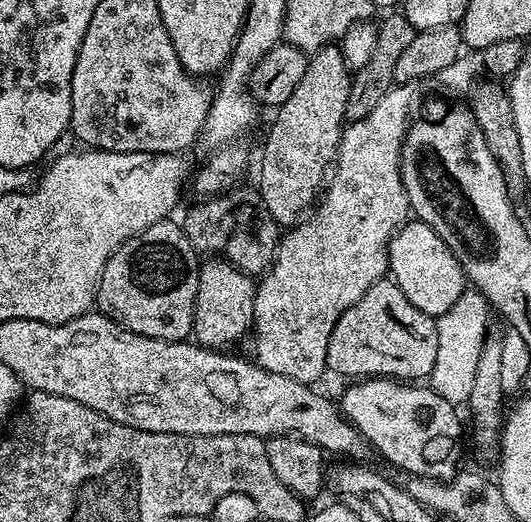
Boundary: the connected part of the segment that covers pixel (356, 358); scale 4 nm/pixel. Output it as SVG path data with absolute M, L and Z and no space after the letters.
M383 277L376 281L336 321L332 337L328 337L327 372L347 375L347 380L363 377L389 377L399 381L422 381L430 376L436 365L437 322L420 313L404 293L400 293L394 280Z

